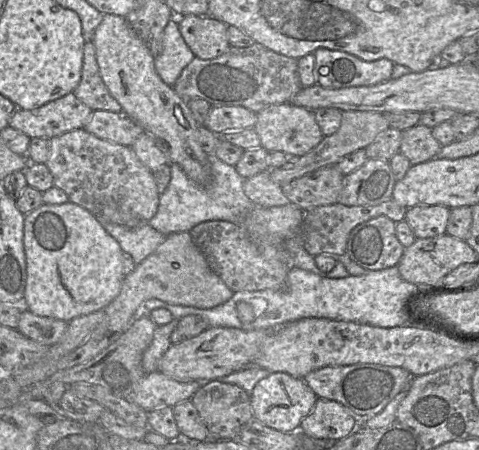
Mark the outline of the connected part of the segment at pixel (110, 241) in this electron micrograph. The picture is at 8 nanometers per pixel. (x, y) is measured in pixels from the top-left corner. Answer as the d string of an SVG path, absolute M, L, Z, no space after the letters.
M70 201L43 203L25 215L23 243L27 272L23 306L33 314L70 322L76 317L105 309L118 296L125 278L123 250L89 210Z

